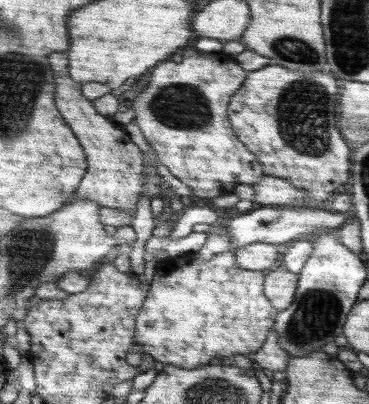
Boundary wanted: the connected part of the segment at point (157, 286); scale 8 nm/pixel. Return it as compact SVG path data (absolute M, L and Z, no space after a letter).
M234 250L213 255L209 261L192 254L169 257L163 264L166 271L161 275L154 274L150 282L151 299L147 299L143 315L139 315L139 343L135 341L135 347L131 347L137 352L137 355L131 355L131 363L135 363L131 366L141 364L147 354L163 365L196 368L209 364L219 355L235 356L241 353L251 356L263 345L278 317L277 309L271 307L266 297L265 272L239 267Z

